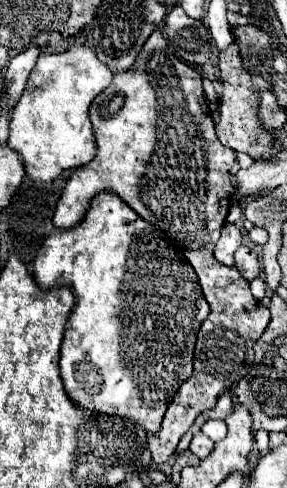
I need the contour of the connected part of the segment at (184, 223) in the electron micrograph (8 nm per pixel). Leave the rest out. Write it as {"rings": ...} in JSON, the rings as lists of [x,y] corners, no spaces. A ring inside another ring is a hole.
{"rings":[[[160,30],[150,34],[134,66],[114,76],[112,84],[94,98],[90,120],[98,154],[90,164],[72,172],[58,200],[54,226],[74,228],[84,218],[92,198],[110,190],[180,246],[210,304],[210,314],[196,340],[194,372],[168,404],[158,438],[148,436],[152,462],[164,464],[196,416],[212,410],[218,396],[250,372],[254,344],[266,330],[270,312],[250,294],[250,286],[238,268],[218,264],[212,254],[230,208],[230,192],[234,190],[230,168],[236,156],[216,138],[200,76],[168,50]]]}

